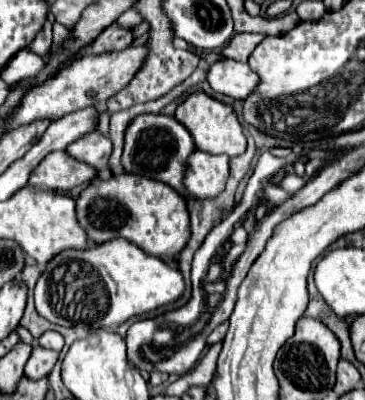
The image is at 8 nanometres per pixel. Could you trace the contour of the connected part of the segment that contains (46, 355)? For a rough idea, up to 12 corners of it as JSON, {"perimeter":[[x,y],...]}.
{"perimeter":[[34,346],[24,376],[46,378],[58,352]]}

